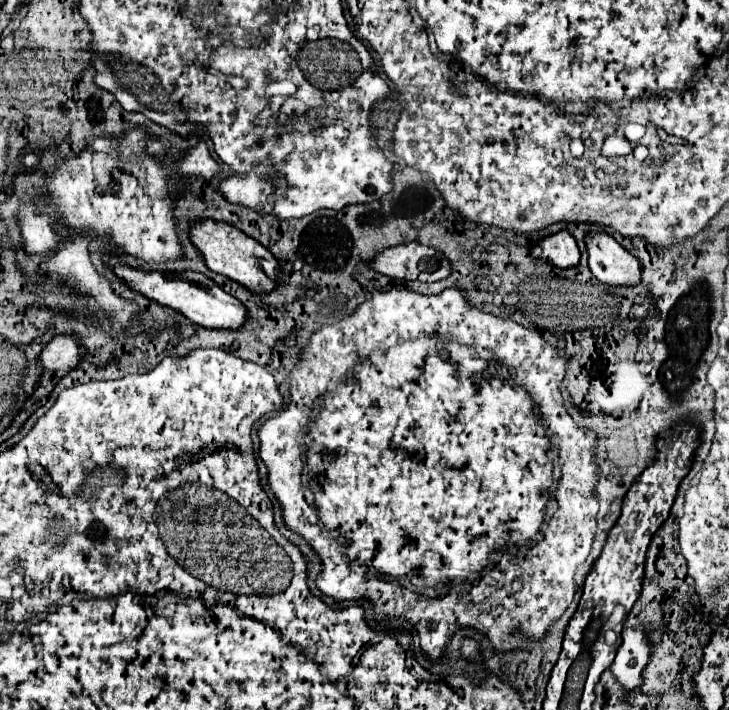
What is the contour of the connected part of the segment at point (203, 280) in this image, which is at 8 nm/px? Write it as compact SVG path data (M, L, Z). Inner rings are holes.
M104 256L104 262L110 268L114 268L116 276L122 278L132 290L142 292L146 298L156 300L164 306L180 310L184 316L188 316L198 326L204 326L210 330L240 330L248 322L248 310L244 308L244 304L232 294L224 292L214 280L210 280L208 276L200 272L174 272L174 274L142 272L142 270L128 268L118 258L110 258L110 256Z

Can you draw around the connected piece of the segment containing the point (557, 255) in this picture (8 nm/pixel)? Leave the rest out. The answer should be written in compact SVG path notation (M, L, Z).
M562 230L554 236L544 238L540 244L536 244L532 248L532 256L540 258L544 262L550 262L552 266L556 266L560 270L576 268L580 262L580 250L568 230Z

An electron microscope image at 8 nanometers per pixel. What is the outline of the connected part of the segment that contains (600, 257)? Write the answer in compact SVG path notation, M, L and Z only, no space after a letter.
M598 232L586 240L592 274L608 286L640 284L640 262L612 236Z

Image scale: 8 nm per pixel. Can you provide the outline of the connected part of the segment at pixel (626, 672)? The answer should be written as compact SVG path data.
M624 628L622 644L612 662L612 674L624 684L626 690L636 690L642 684L642 668L650 658L650 648L644 644L644 628Z

